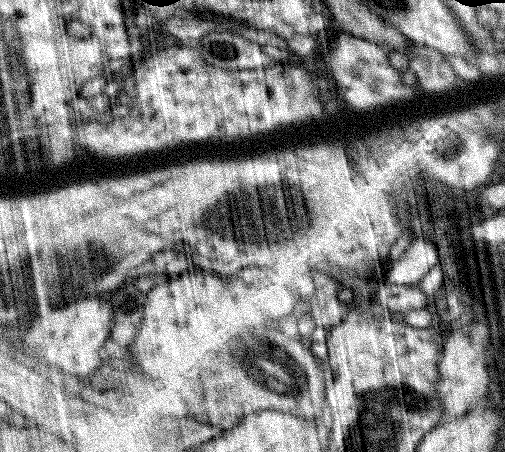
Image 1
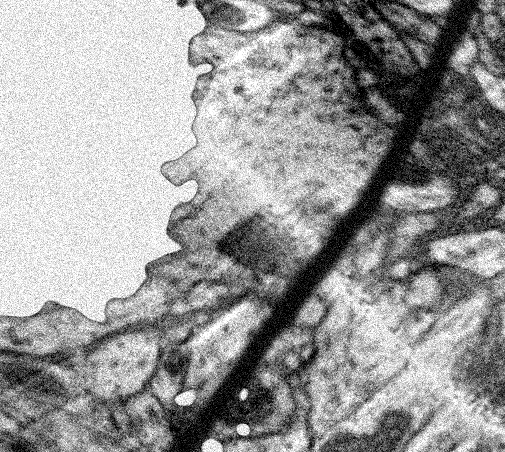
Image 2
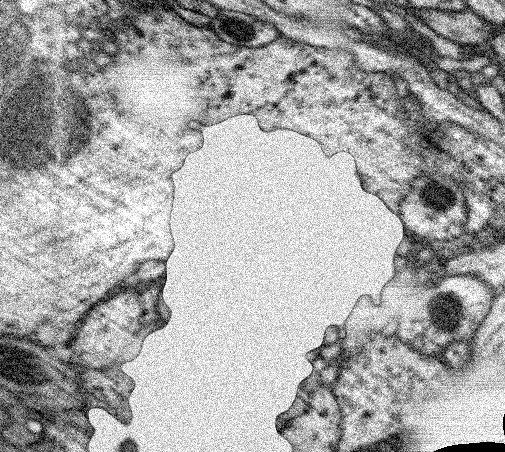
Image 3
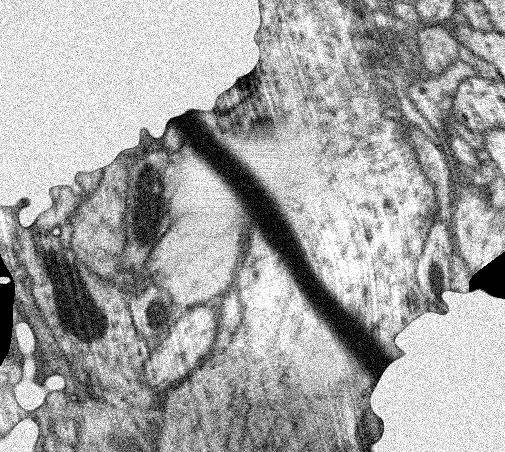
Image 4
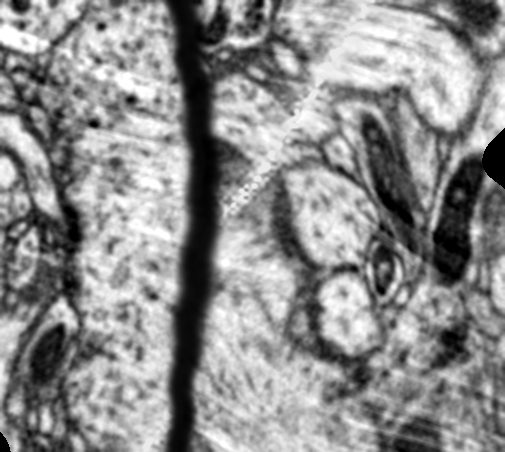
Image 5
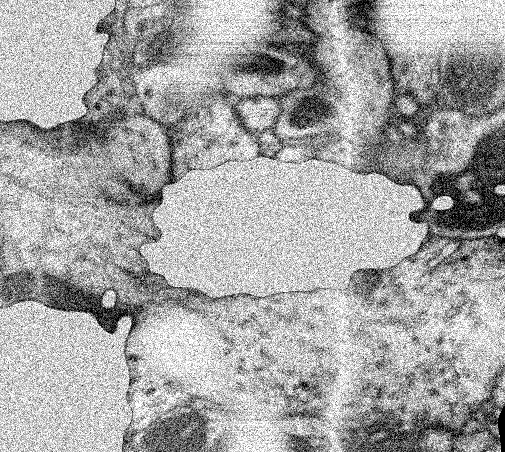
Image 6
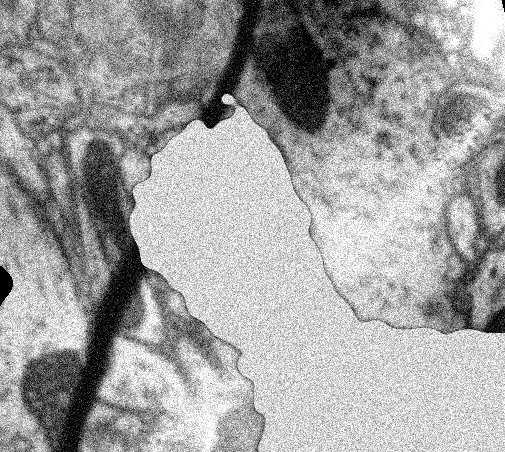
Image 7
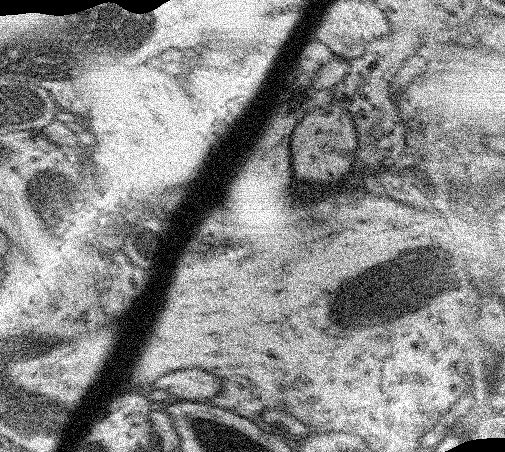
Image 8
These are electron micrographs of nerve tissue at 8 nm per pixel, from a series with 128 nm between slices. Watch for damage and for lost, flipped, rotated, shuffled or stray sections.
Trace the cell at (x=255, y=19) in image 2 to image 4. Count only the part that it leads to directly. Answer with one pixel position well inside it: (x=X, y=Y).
(x=433, y=265)

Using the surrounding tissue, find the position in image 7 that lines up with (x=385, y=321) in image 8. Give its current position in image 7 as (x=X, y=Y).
(x=329, y=93)

